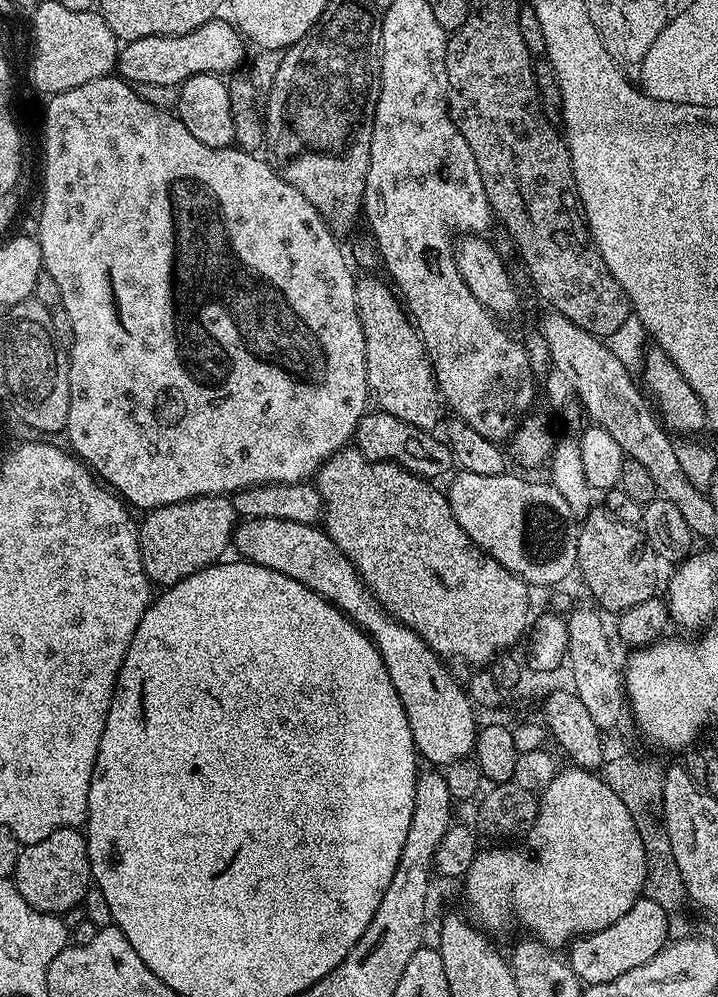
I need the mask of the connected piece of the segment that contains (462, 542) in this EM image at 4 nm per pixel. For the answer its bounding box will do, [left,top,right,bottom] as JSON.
[314,446,530,666]

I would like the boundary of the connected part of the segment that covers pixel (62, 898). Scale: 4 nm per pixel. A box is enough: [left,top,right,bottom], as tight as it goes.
[14,828,92,914]

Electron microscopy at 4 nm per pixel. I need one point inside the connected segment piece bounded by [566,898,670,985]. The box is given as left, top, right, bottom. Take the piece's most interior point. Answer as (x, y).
(603, 956)

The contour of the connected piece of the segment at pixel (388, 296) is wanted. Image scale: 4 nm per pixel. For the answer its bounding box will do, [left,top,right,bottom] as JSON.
[356,274,442,429]

